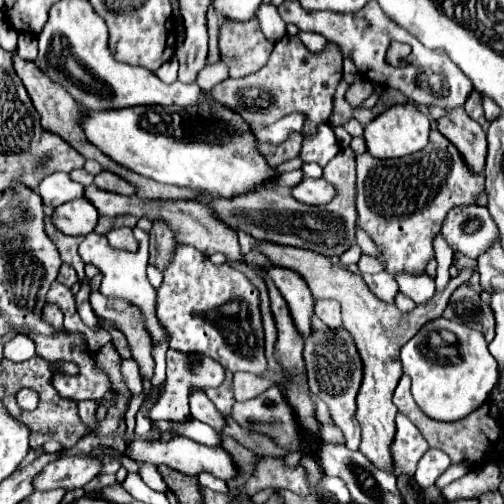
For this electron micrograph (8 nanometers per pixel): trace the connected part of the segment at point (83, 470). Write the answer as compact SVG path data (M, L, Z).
M60 456L52 464L46 464L40 474L34 476L34 490L76 490L84 488L94 476L98 476L102 464L94 458L76 458L76 456Z

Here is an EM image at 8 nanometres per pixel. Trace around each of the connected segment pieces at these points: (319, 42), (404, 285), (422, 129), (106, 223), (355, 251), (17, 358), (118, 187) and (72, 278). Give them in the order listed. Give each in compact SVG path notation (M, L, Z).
M298 32L298 36L302 38L302 42L304 42L306 46L312 46L312 52L314 52L314 50L322 50L322 48L326 46L326 40L322 40L322 36L318 36L318 34Z
M426 273L414 278L410 274L396 274L396 282L402 294L410 296L416 304L422 304L434 296L434 288L436 288L434 278Z
M414 102L396 104L388 108L384 114L374 118L364 128L366 146L374 158L400 158L400 156L414 154L428 144L428 136L430 136L430 120Z
M102 216L100 220L98 220L98 224L96 224L96 232L98 234L108 234L110 230L114 230L114 228L122 228L122 226L130 226L130 228L134 228L136 226L136 216L116 216L116 218L108 218L108 216Z
M355 244L340 256L341 264L347 267L350 264L357 264L362 254L361 248Z
M16 334L8 344L4 344L4 358L12 362L24 362L34 356L34 348L36 346L28 336Z
M107 170L95 176L93 183L102 190L122 194L124 196L132 196L136 193L135 186Z
M62 264L60 268L60 276L58 276L58 282L64 284L64 286L74 286L78 282L78 276L74 272L74 268L70 264Z

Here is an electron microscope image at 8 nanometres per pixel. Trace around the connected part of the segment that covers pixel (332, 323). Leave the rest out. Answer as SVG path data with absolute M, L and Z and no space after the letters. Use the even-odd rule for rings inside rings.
M314 300L314 314L330 328L340 328L340 304L336 300Z

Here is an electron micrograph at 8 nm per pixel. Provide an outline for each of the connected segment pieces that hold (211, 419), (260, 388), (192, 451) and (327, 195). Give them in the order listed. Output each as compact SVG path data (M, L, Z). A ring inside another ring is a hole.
M190 390L190 410L192 410L192 418L212 426L214 430L222 430L224 428L224 416L208 400L204 390Z
M246 372L234 373L234 396L238 402L246 402L250 398L256 398L262 392L266 392L270 386L274 386L274 382L270 382L266 378Z
M176 436L168 442L162 442L162 440L154 440L154 442L148 442L148 440L136 440L128 446L126 450L126 456L134 462L140 462L140 464L154 464L154 466L160 466L160 464L166 464L178 472L184 472L184 474L190 474L190 476L196 476L200 472L210 472L214 474L216 478L220 480L230 480L236 476L236 468L234 468L234 462L232 458L226 454L224 448L220 446L204 446L200 442L194 442L190 438Z
M304 178L300 184L292 188L292 196L302 202L312 206L324 206L332 200L336 190L324 180L324 178Z

